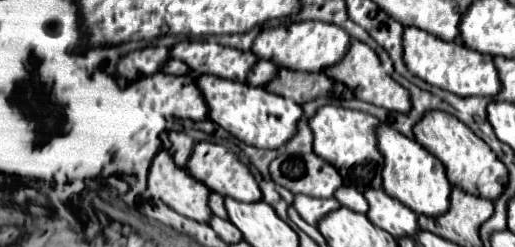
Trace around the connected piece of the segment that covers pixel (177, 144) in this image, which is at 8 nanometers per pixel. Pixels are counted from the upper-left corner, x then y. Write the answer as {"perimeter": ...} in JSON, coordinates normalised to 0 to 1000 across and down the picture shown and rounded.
{"perimeter":[[[332,534],[332,543],[328,543],[328,567],[332,567],[336,607],[340,607],[336,648],[340,648],[348,672],[359,680],[359,656],[363,656],[363,640],[367,640],[371,615],[375,615],[375,567],[371,567],[363,543],[355,543],[355,534]]]}

